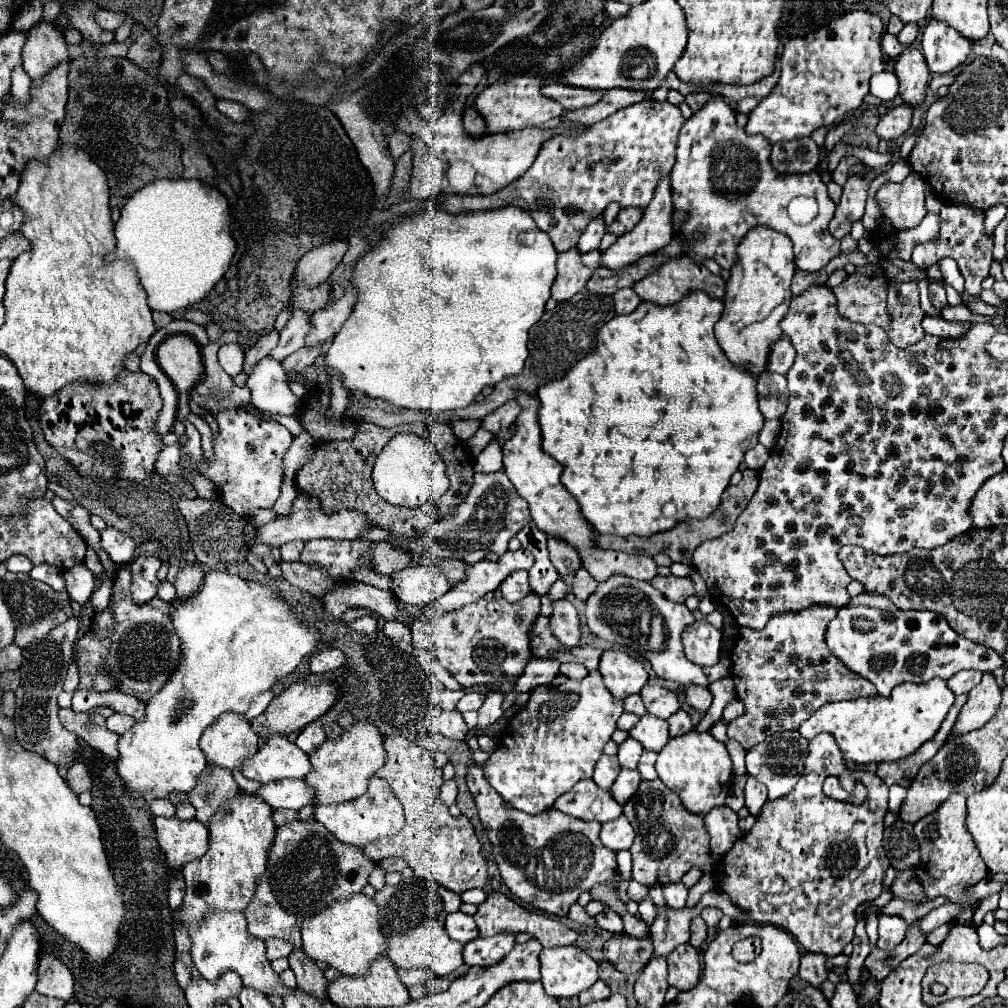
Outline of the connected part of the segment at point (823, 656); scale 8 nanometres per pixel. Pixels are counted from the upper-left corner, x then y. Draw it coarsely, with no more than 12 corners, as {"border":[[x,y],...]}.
{"border":[[835,607],[739,629],[729,659],[749,751],[829,701],[877,695],[827,653]]}

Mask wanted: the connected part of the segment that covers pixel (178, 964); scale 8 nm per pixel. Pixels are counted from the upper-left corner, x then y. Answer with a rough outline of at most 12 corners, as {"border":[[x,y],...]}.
{"border":[[175,961],[175,977],[181,987],[191,981],[189,967]]}

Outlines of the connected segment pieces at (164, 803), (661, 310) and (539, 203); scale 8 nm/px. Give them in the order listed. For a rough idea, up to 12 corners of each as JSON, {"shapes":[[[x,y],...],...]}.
{"shapes":[[[153,799],[149,809],[153,815],[173,817],[175,807],[169,799]],[[699,289],[537,389],[597,533],[719,505],[765,417]],[[635,103],[551,139],[493,195],[461,213],[515,205],[557,251],[611,201],[649,205],[675,163],[681,111]]]}

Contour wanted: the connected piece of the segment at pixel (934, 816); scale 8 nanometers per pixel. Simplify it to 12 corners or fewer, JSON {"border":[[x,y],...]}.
{"border":[[953,793],[915,823],[929,899],[963,903],[987,877]]}

